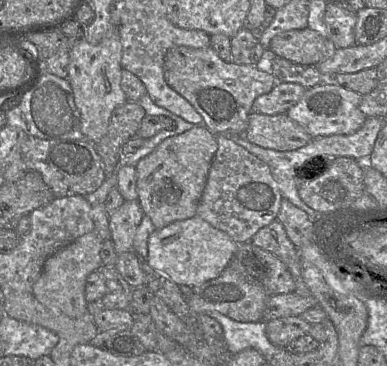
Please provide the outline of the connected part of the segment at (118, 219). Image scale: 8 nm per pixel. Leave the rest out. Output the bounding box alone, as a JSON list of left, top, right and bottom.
[110,200,143,255]

